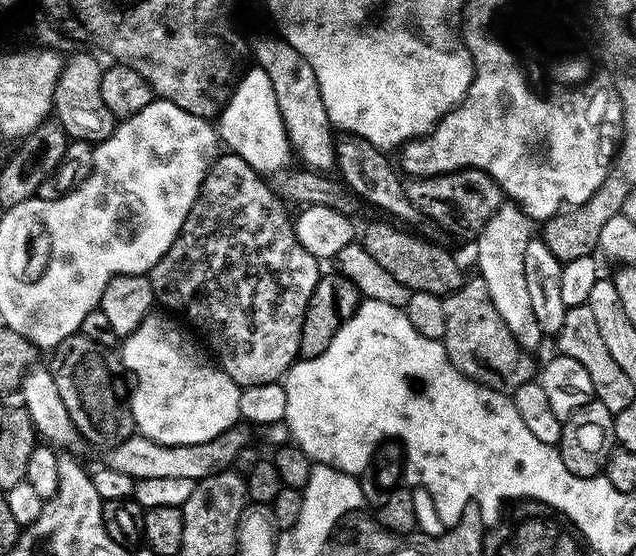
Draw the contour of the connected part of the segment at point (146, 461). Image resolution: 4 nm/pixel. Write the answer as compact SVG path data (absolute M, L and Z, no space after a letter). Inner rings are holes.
M236 426L225 430L217 438L209 438L209 442L197 442L193 446L180 448L170 448L144 436L133 434L115 448L106 449L105 464L108 468L131 476L135 482L145 478L189 478L193 482L198 482L207 476L228 471L234 465L241 448L249 444L246 430L248 431L246 427Z

